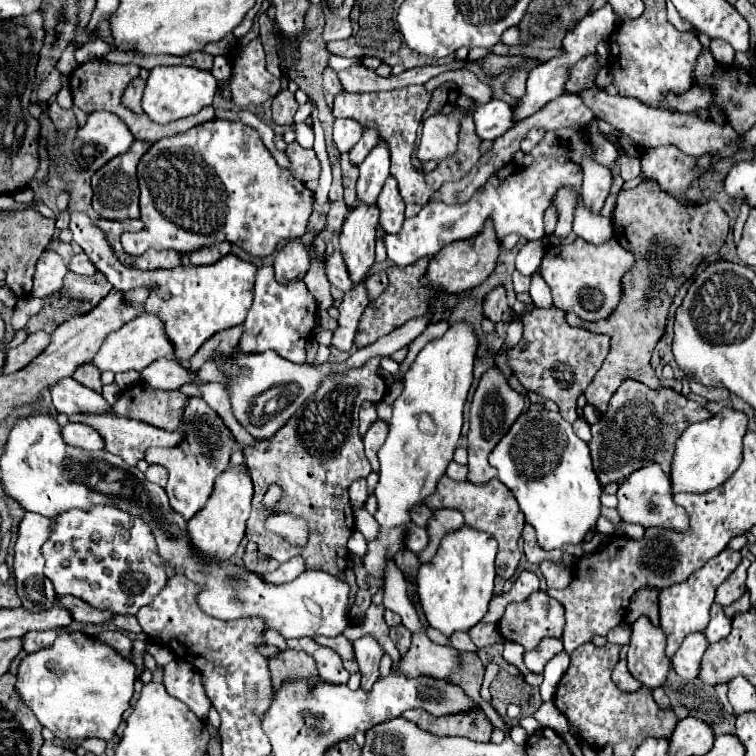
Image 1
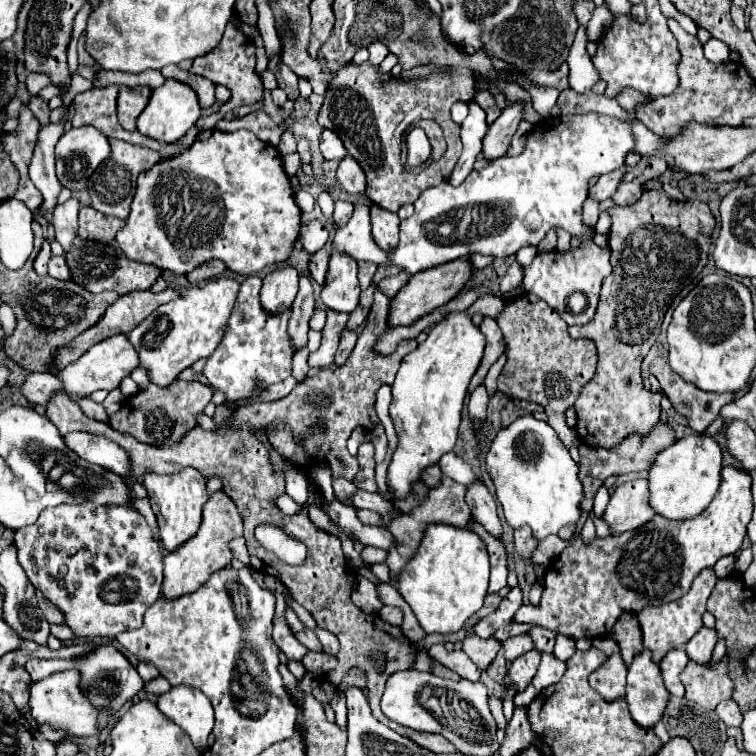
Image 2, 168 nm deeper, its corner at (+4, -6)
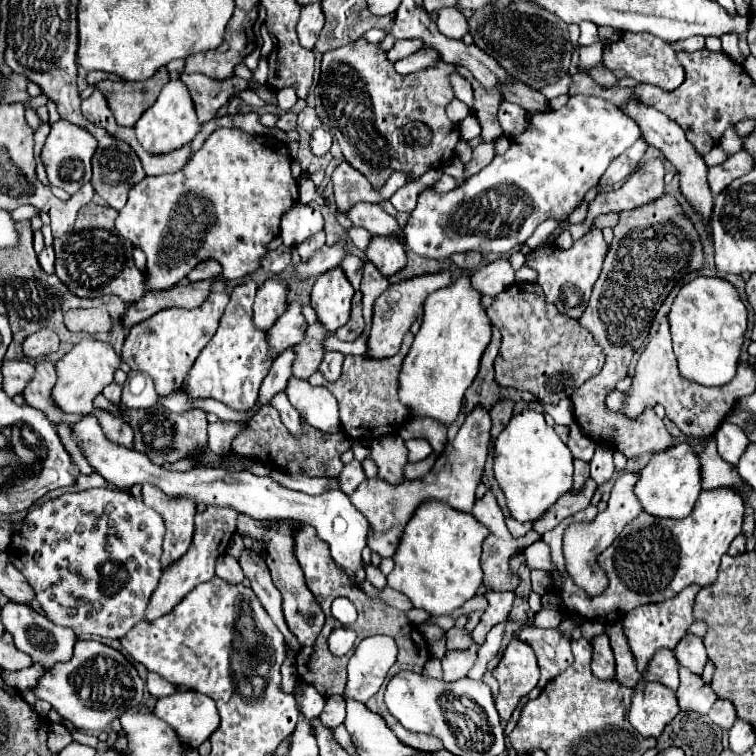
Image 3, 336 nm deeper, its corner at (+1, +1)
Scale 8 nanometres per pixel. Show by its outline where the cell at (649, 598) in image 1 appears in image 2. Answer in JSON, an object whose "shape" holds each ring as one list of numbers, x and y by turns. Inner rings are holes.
{"shape":[[622,614,612,630,612,638,620,646,620,654,626,666,634,660,636,652,642,652,642,634,634,614]]}

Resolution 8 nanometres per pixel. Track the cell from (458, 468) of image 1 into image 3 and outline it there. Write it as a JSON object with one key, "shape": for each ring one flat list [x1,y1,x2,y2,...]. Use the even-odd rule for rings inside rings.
{"shape":[[431,453,431,455,429,455,427,459,423,459,423,461,407,463,407,465,405,465,405,477,407,477,407,479,419,479,419,477,427,475,427,471,431,471,435,459,437,459,437,453]]}

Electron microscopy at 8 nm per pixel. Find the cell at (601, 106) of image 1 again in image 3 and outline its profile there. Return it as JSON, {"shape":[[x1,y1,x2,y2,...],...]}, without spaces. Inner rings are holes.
{"shape":[[731,127,731,129,727,129,727,131,723,133,719,144,725,149,727,155,735,155,735,153,739,153,739,151,743,149,745,139,747,139,747,135,739,135,739,133,735,131,735,127]]}

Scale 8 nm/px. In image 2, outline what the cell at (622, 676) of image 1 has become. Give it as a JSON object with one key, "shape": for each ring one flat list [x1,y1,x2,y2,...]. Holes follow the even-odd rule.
{"shape":[[620,654,608,656,606,662,588,676,588,682,596,692,600,692,608,700,616,700,616,698,624,696,626,666,624,666]]}

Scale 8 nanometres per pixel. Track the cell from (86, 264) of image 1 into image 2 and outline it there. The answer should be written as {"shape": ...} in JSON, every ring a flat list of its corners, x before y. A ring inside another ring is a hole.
{"shape":[[52,256,52,258,48,260,48,276,58,278,58,280,70,280,68,266,66,266,66,262,64,262,64,256]]}

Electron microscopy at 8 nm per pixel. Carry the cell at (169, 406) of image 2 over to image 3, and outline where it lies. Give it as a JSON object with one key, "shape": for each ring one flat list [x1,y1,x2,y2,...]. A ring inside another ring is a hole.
{"shape":[[153,405,149,409,125,409,123,417,135,431,135,451,145,453,155,465,183,459,197,447,207,445,207,413,203,409,173,413,161,405]]}

